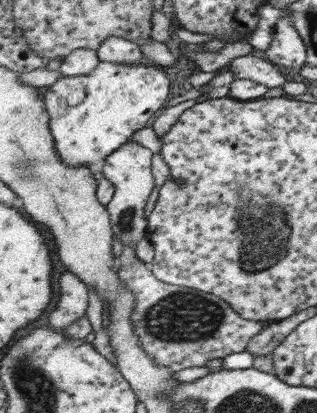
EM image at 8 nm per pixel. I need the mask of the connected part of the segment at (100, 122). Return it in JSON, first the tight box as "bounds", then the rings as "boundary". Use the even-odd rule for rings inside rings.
{"bounds":[41,60,169,166],"boundary":[[[145,60],[130,65],[98,61],[88,75],[55,81],[41,95],[41,100],[49,116],[47,126],[59,160],[67,166],[87,166],[105,159],[135,131],[149,125],[165,103],[169,87],[166,69]]]}

